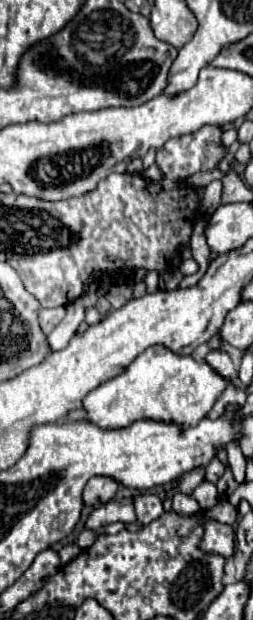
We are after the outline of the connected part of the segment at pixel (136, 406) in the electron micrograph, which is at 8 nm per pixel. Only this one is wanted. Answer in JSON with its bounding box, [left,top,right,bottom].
[84,345,228,429]

